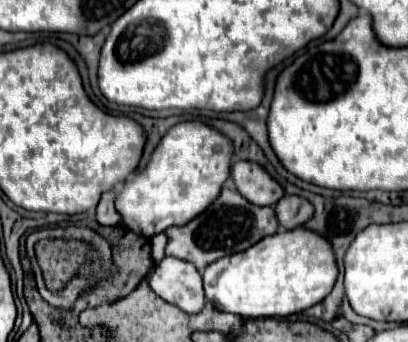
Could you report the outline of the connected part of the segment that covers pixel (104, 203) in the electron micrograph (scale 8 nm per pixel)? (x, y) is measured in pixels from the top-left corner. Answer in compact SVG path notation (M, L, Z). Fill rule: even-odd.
M115 191L103 193L103 197L97 205L97 213L95 213L95 217L101 225L119 225L119 223L123 223L119 211L115 209L115 197L117 197Z

